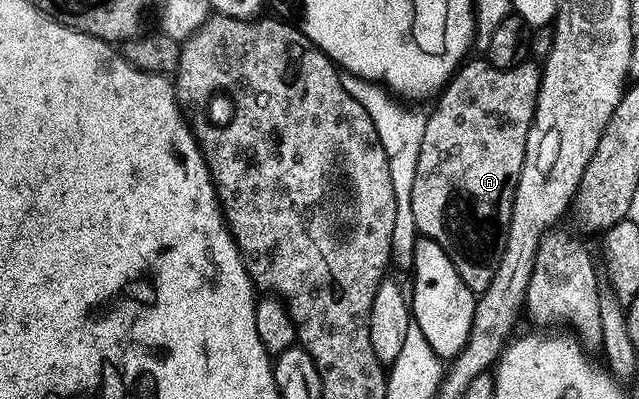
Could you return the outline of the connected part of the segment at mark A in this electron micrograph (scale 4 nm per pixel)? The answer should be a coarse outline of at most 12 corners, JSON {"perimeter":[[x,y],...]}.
{"perimeter":[[467,62],[428,114],[411,207],[490,288],[541,67]]}

